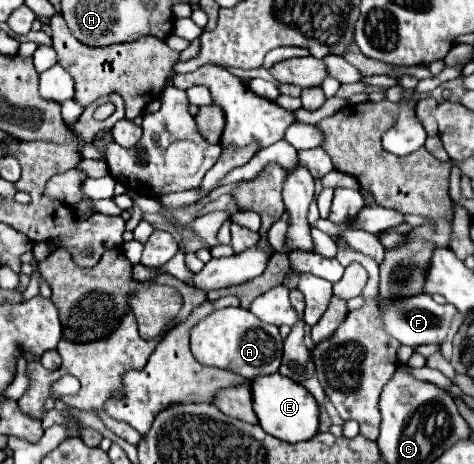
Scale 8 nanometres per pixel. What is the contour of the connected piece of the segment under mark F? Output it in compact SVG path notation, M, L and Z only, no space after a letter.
M425 294L411 296L409 300L395 300L395 304L387 304L387 308L381 308L381 314L383 326L387 328L387 332L391 332L391 336L395 336L401 344L417 348L423 344L443 344L457 308L453 304L437 304L429 294Z

